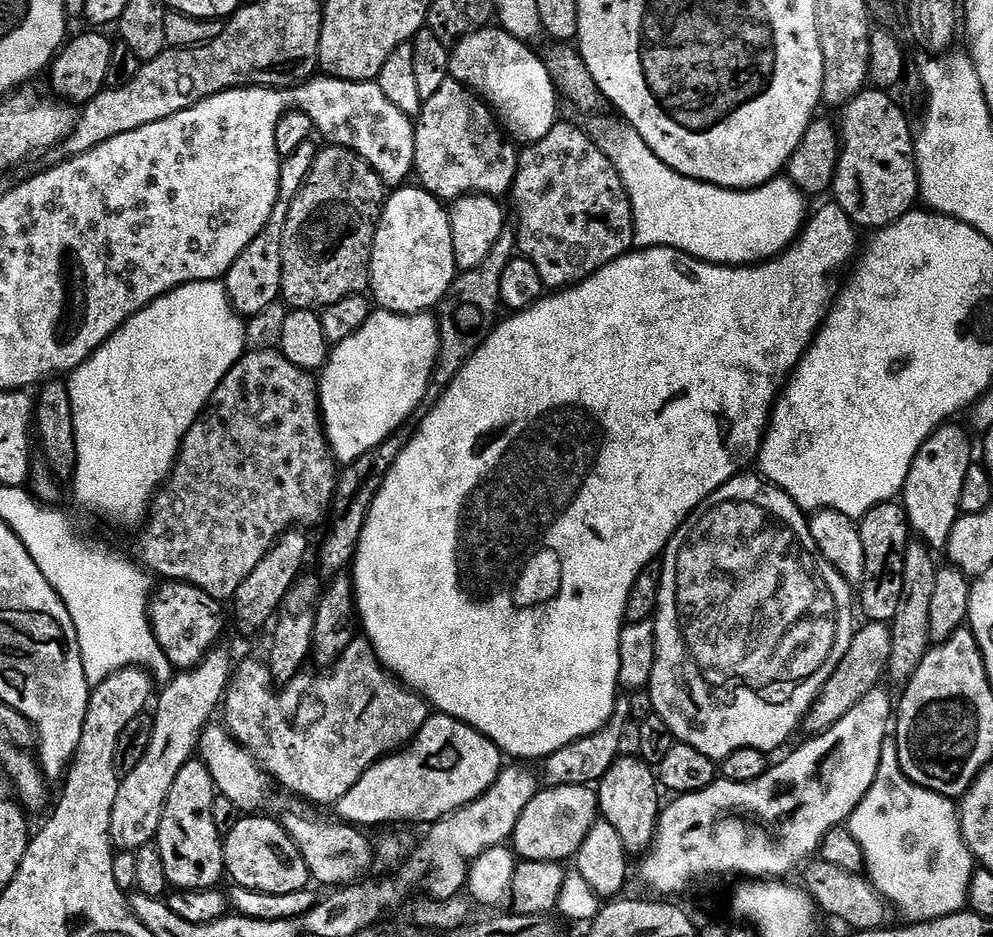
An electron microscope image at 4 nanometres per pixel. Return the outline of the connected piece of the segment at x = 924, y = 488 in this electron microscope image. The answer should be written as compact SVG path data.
M948 422L937 428L920 447L910 466L910 474L906 478L902 493L902 507L905 514L908 515L911 531L915 535L917 532L920 535L917 537L932 550L943 549L948 543L948 536L962 512L960 495L964 492L964 479L968 476L968 467L972 464L972 444L968 441L969 433L967 431L964 433L958 425L952 423L956 422Z

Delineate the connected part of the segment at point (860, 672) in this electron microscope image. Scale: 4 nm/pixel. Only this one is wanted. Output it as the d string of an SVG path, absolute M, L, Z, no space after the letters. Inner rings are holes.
M871 621L865 623L865 627L860 629L854 636L848 650L843 654L838 662L838 666L833 670L832 675L829 676L828 682L823 686L820 696L811 703L809 712L805 716L805 727L808 728L809 735L820 735L830 728L834 722L838 722L863 698L871 689L879 682L880 674L887 669L889 656L891 655L891 640L892 631L888 624Z

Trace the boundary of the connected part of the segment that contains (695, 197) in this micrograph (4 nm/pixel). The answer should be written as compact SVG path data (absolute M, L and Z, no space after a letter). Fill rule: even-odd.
M619 123L613 128L598 129L594 132L594 139L600 149L612 159L612 164L622 178L624 189L628 191L628 200L632 204L634 244L637 249L673 248L710 264L751 266L779 256L792 247L796 237L803 232L810 212L809 201L791 180L777 178L751 190L733 190L720 188L717 184L703 184L701 180L692 180L666 166L648 149L644 139L631 126Z

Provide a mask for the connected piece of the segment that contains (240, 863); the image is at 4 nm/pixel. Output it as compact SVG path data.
M248 814L240 819L227 835L224 841L224 867L227 875L232 876L232 884L254 890L255 892L265 892L266 894L294 894L294 890L302 890L309 887L310 877L306 858L302 856L298 846L290 838L290 834L285 830L283 823L279 819L271 820L265 814Z

